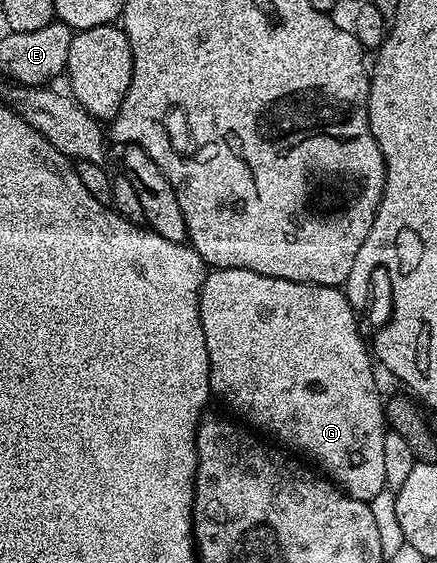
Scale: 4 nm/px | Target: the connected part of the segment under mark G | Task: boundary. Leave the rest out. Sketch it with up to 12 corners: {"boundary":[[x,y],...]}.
{"boundary":[[207,272],[211,389],[355,499],[385,399],[338,287]]}

